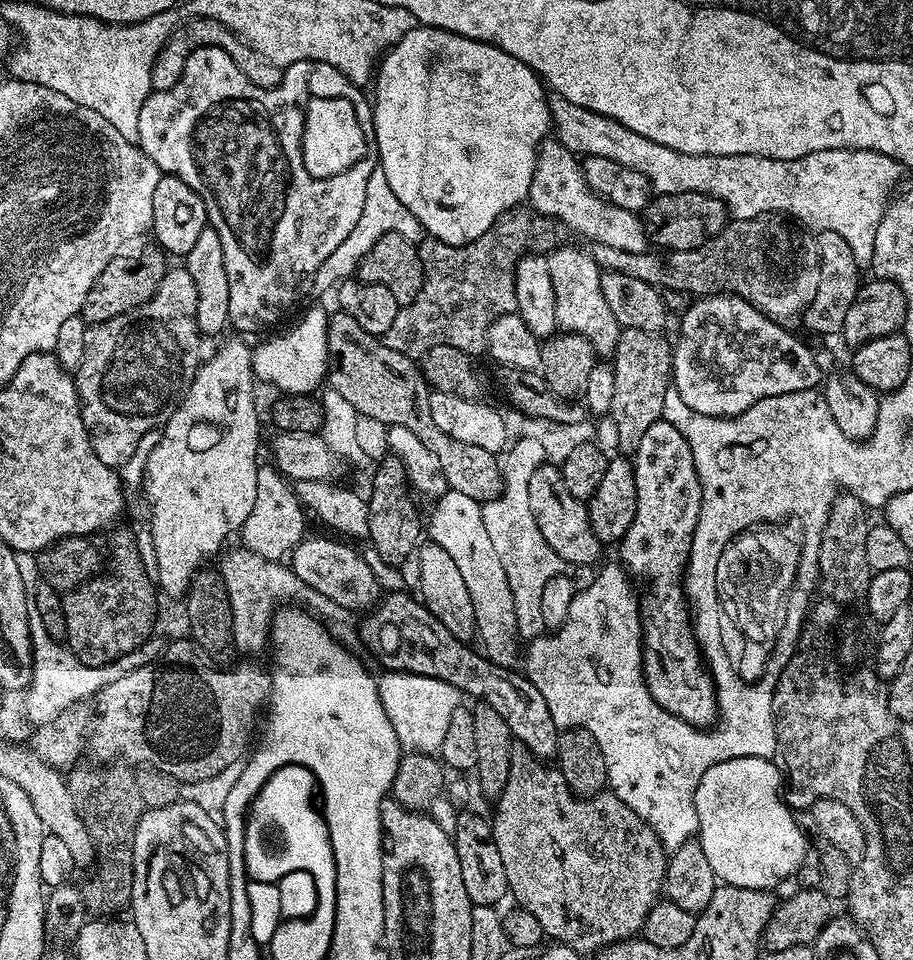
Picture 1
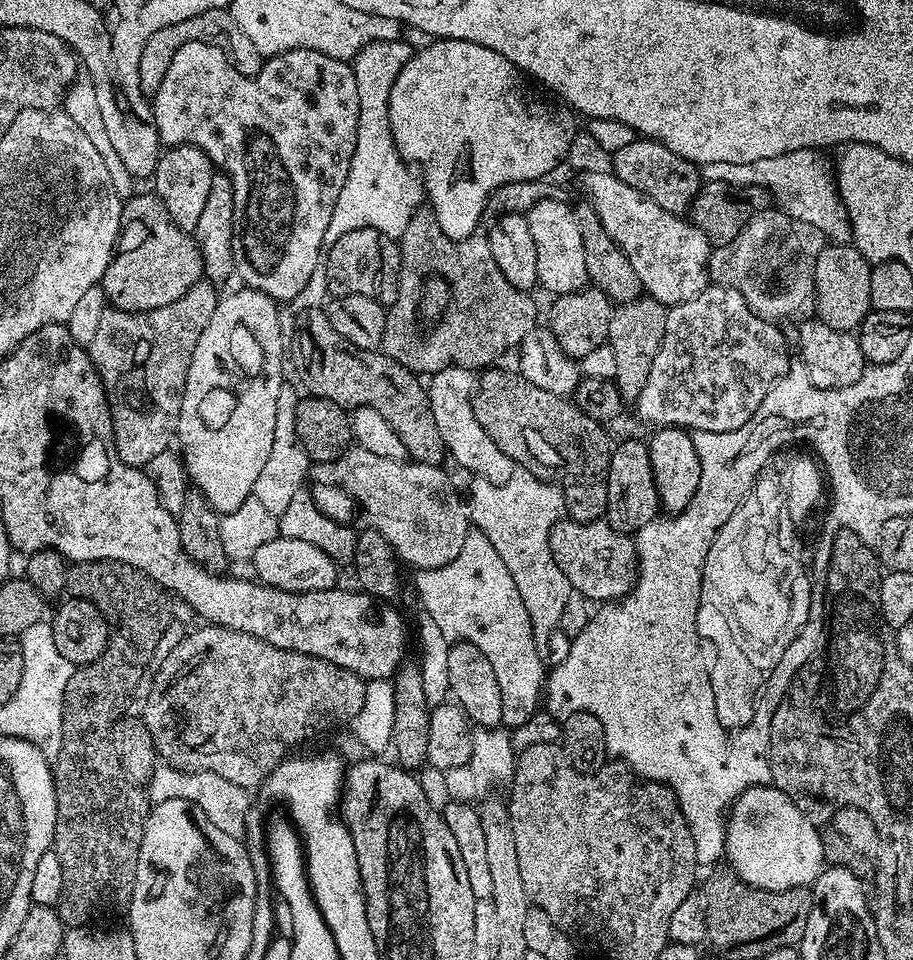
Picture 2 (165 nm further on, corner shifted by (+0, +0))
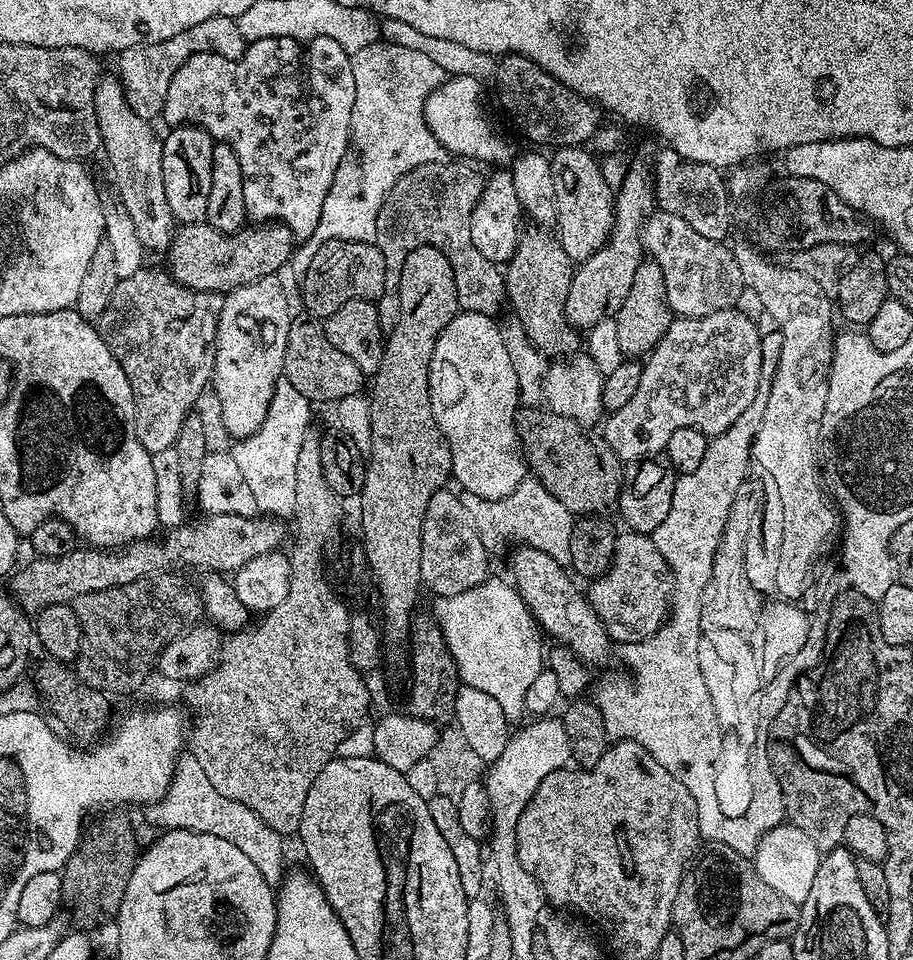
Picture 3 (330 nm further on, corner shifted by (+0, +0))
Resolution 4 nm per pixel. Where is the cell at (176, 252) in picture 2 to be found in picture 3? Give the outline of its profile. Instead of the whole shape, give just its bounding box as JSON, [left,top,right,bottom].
[170,222,294,294]

